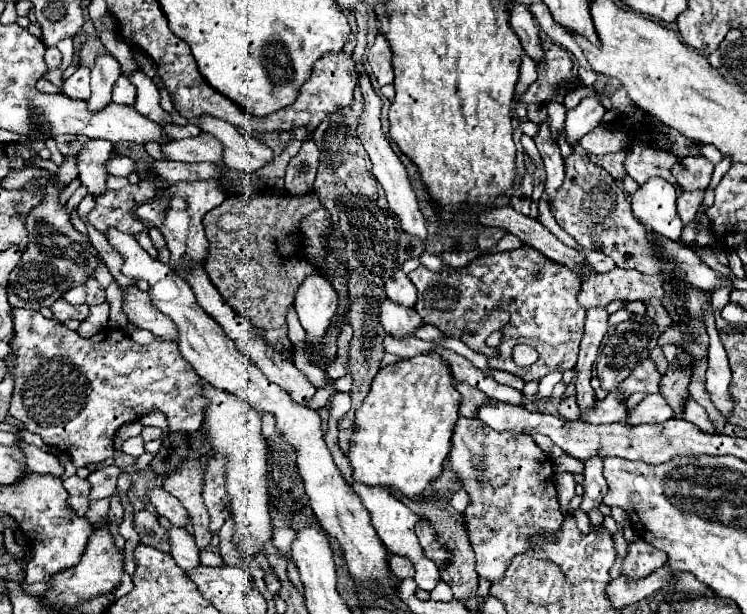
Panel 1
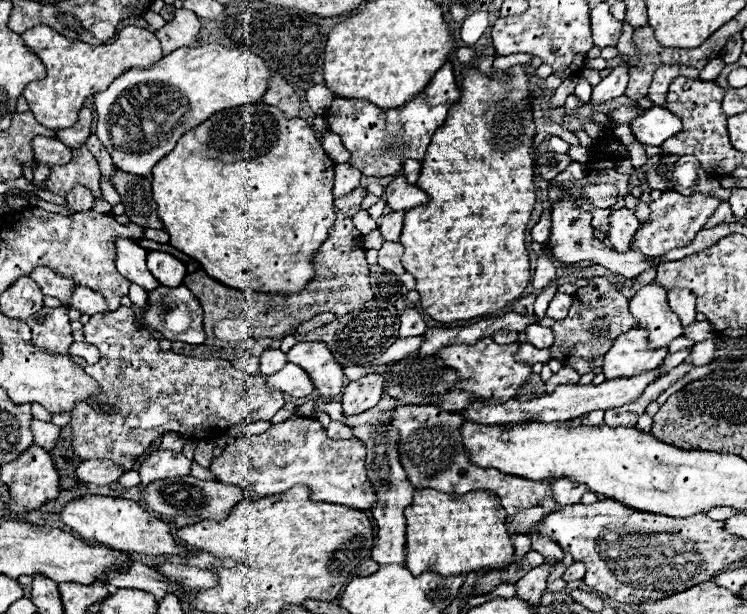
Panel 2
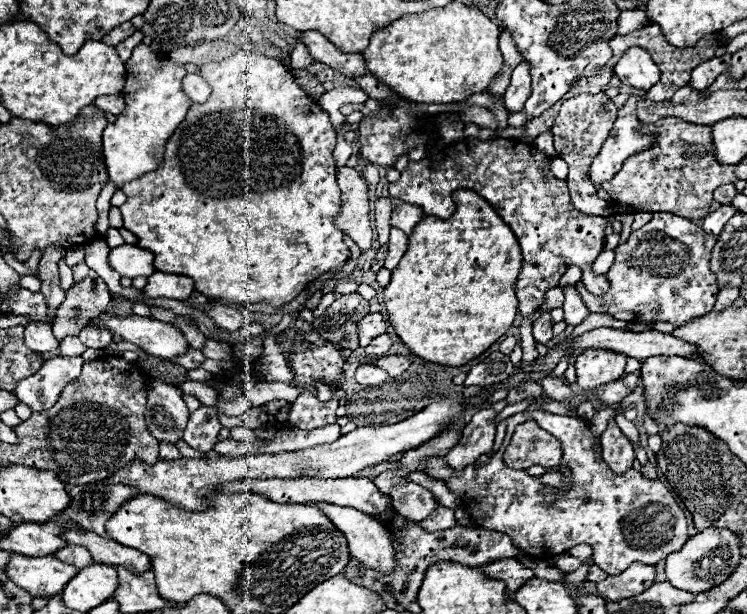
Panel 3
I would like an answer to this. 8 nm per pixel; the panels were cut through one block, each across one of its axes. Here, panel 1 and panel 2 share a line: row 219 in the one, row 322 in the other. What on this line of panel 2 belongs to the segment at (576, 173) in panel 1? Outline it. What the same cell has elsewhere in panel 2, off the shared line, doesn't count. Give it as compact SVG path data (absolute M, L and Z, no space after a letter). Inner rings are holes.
M590 276L586 280L588 286L576 290L568 316L552 326L554 346L550 348L550 356L554 360L562 362L562 366L574 368L580 376L592 372L594 368L600 368L604 354L612 348L612 342L620 334L636 328L636 320L628 312L626 296L610 280L602 276Z

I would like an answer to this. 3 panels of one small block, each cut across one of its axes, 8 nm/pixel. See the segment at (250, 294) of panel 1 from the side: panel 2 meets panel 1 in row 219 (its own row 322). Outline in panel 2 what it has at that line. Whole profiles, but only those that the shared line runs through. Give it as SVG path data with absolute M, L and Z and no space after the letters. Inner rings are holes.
M364 188L354 190L348 194L348 198L336 198L336 222L332 226L332 234L324 240L320 246L316 258L314 258L314 270L316 278L312 284L304 288L304 292L292 294L292 296L276 296L276 294L260 294L260 292L242 292L228 288L214 278L210 278L204 270L196 270L184 278L184 286L188 286L194 296L200 300L202 310L204 310L204 330L206 330L206 344L212 346L226 346L226 342L218 340L214 336L214 326L216 322L224 318L246 318L252 322L254 328L260 328L260 338L282 338L284 334L292 334L302 322L322 314L322 312L332 312L338 318L344 314L362 308L368 300L372 300L372 290L368 282L368 262L366 262L366 250L360 246L360 232L354 228L352 218L360 210L360 204L368 192Z

